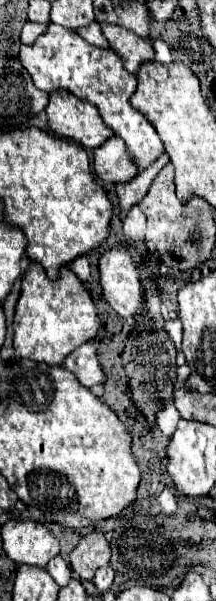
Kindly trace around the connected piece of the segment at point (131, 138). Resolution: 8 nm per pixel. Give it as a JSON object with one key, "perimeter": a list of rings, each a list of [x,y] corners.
{"perimeter":[[[50,24],[46,32],[42,32],[34,44],[20,46],[20,62],[26,68],[26,72],[32,76],[32,82],[36,88],[44,92],[56,92],[66,90],[80,100],[86,100],[94,104],[100,110],[102,120],[114,130],[116,136],[120,136],[126,142],[126,148],[130,156],[134,158],[140,172],[164,152],[162,140],[156,132],[156,128],[148,122],[148,118],[138,112],[130,104],[130,96],[136,92],[136,76],[130,74],[122,60],[116,56],[112,48],[96,48],[88,44],[84,38],[80,38],[74,30],[62,28],[58,24]]]}

